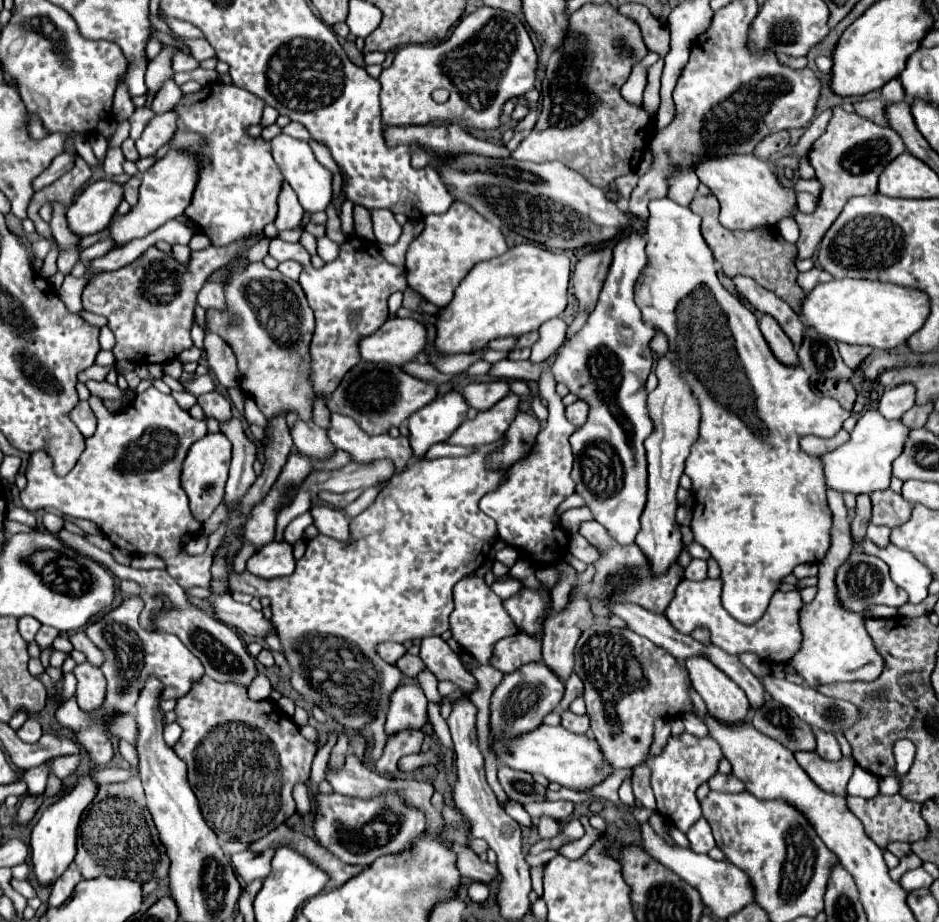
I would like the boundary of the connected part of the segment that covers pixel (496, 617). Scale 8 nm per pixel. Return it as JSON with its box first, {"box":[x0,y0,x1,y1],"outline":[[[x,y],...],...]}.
{"box":[450,574,518,666],"outline":[[[474,574],[462,578],[454,586],[454,612],[450,616],[450,630],[454,634],[454,640],[478,662],[488,666],[494,654],[494,644],[506,636],[518,634],[516,624],[506,614],[502,600],[490,590],[490,586],[484,582],[484,578],[478,578]]]}

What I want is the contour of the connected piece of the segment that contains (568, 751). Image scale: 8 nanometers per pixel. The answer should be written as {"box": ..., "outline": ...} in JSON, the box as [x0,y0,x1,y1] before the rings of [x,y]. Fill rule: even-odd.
{"box":[494,724,614,792],"outline":[[[542,724],[534,732],[512,738],[506,744],[496,742],[494,748],[496,748],[496,756],[502,764],[508,764],[514,770],[542,774],[550,782],[558,782],[560,786],[576,790],[576,792],[594,788],[596,784],[604,782],[614,772],[614,768],[610,768],[610,764],[606,764],[606,758],[602,756],[602,750],[596,740],[588,738],[586,734],[576,736],[574,732],[568,732],[562,726],[552,728],[552,726]],[[506,750],[510,750],[510,754]]]}

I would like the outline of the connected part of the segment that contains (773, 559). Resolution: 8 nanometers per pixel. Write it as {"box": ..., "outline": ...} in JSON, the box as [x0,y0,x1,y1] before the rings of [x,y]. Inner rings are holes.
{"box":[636,198,850,624],"outline":[[[668,198],[652,200],[646,234],[648,266],[636,282],[636,306],[646,324],[668,336],[668,356],[692,386],[702,408],[700,438],[690,450],[684,470],[692,480],[696,500],[690,530],[694,540],[710,550],[722,570],[724,608],[742,624],[754,624],[766,612],[780,580],[798,564],[818,564],[830,548],[832,512],[826,504],[822,464],[820,458],[802,452],[798,442],[808,434],[834,436],[850,412],[838,400],[814,394],[808,384],[808,374],[800,366],[782,366],[774,358],[758,328],[756,316],[720,284],[714,256],[700,234],[700,216]],[[680,306],[684,308],[684,318],[678,316]],[[794,528],[800,534],[796,548]]]}

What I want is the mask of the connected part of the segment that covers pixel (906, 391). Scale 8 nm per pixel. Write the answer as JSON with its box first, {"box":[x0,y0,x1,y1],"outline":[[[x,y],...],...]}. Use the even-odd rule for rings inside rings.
{"box":[878,384,916,420],"outline":[[[900,384],[898,388],[890,388],[882,394],[878,410],[888,420],[900,420],[902,414],[914,406],[914,398],[916,398],[914,386]]]}

